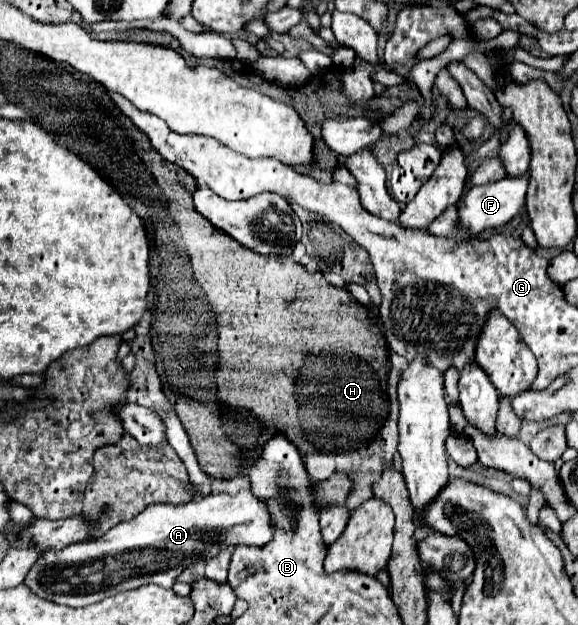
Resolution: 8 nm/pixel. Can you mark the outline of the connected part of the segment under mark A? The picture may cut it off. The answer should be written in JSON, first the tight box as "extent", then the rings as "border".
{"extent":[25,489,273,607],"border":[[[239,489],[235,495],[219,493],[207,497],[195,497],[185,505],[171,503],[155,503],[145,507],[131,521],[117,523],[103,537],[95,541],[79,541],[67,545],[61,551],[47,551],[39,557],[39,561],[31,567],[25,585],[39,597],[55,601],[67,607],[87,607],[91,603],[99,603],[105,597],[117,595],[121,591],[137,589],[145,583],[155,583],[165,589],[171,589],[175,579],[193,563],[207,561],[219,555],[219,549],[233,549],[235,545],[267,545],[273,535],[271,513],[267,509],[267,501],[251,493],[251,489]]]}

